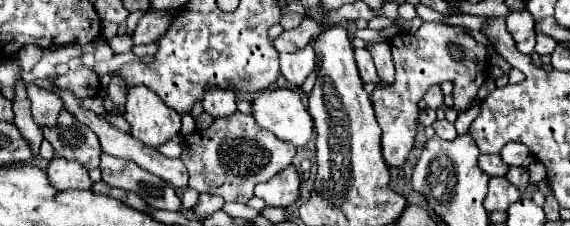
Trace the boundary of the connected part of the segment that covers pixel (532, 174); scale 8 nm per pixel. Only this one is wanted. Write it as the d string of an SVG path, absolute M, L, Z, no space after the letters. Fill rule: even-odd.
M538 160L531 162L531 164L527 167L527 170L529 172L529 182L531 184L535 185L539 181L546 178L546 168Z

